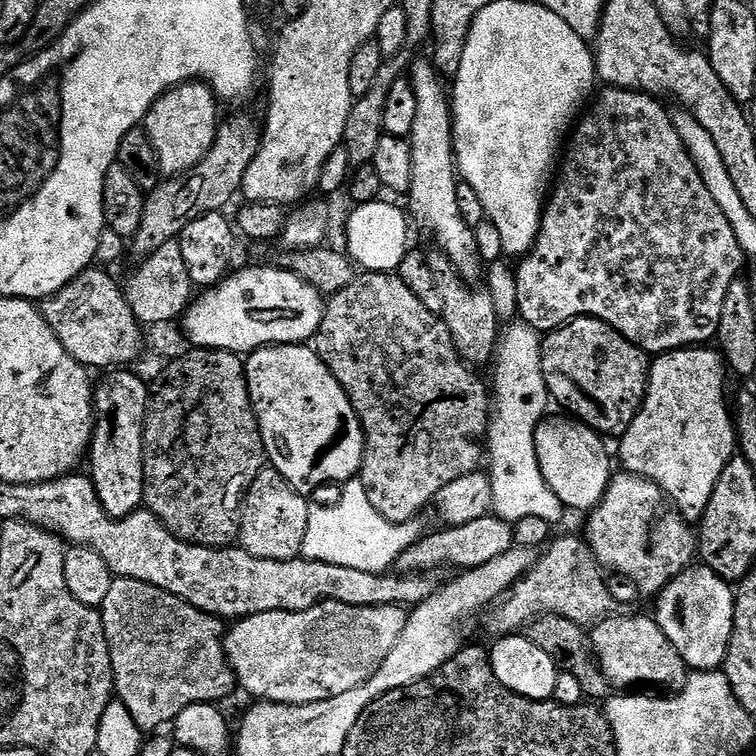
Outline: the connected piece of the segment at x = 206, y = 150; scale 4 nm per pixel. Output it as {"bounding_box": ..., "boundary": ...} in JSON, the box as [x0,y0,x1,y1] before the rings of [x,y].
{"bounding_box":[142,80,222,177],"boundary":[[[199,80],[180,84],[152,103],[152,108],[143,118],[142,127],[154,146],[160,171],[165,177],[184,175],[198,166],[206,154],[210,154],[216,141],[216,130],[222,123],[219,106],[218,97],[211,85]]]}

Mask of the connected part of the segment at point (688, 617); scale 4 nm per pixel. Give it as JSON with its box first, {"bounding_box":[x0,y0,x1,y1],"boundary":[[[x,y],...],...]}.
{"bounding_box":[655,566,734,672],"boundary":[[[703,566],[684,568],[655,597],[656,624],[674,642],[685,664],[692,672],[715,672],[723,669],[724,659],[730,650],[730,638],[734,630],[733,585],[714,570]]]}

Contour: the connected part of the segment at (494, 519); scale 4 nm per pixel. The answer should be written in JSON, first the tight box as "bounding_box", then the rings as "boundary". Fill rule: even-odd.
{"bounding_box":[394,514,516,574],"boundary":[[[495,514],[477,518],[474,522],[452,527],[441,527],[441,532],[421,535],[416,543],[411,544],[405,552],[396,559],[394,568],[400,574],[432,574],[435,568],[456,568],[452,570],[467,570],[486,566],[493,558],[509,552],[516,547],[512,524]]]}

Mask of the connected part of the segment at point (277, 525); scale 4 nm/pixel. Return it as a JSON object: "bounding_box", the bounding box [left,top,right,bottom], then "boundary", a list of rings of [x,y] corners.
{"bounding_box":[239,467,310,560],"boundary":[[[264,467],[254,478],[248,495],[244,498],[244,516],[240,519],[239,547],[254,558],[267,560],[294,560],[304,551],[306,526],[310,522],[310,504],[305,493],[300,492],[277,468]]]}

